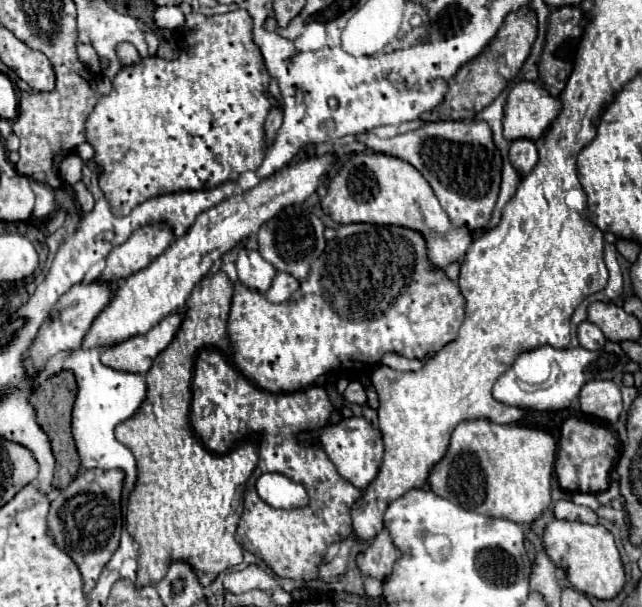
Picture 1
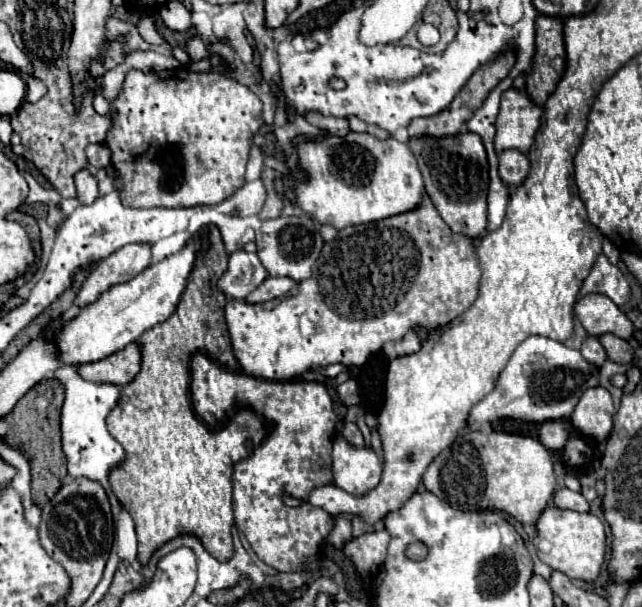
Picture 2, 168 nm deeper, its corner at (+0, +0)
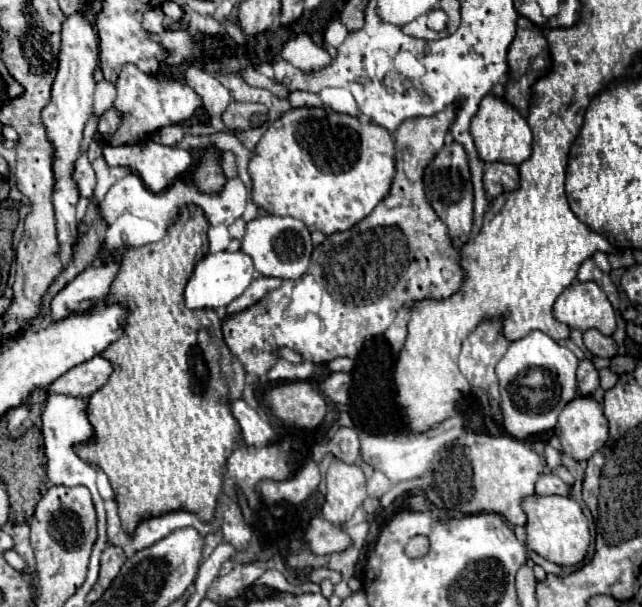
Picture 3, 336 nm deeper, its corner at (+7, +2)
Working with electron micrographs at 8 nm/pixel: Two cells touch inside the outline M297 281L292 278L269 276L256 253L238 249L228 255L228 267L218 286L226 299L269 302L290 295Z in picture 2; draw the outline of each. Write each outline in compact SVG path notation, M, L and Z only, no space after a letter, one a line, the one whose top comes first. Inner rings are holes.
M238 249L228 255L228 267L218 286L226 299L246 300L269 276L256 253Z
M268 276L266 281L263 281L262 286L247 296L246 302L257 304L283 298L290 295L295 290L296 285L298 285L297 281L292 280L292 278Z

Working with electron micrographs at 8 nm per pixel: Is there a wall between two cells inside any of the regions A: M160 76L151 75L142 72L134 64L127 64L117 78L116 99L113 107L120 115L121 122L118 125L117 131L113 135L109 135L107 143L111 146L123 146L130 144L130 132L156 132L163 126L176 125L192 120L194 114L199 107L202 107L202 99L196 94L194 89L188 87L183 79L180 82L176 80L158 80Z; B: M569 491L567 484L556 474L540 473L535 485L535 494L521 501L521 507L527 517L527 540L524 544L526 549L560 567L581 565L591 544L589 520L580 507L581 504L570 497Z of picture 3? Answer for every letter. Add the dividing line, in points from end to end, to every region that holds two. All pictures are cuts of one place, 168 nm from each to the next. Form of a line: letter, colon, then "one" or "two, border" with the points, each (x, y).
A: one
B: two, border (535, 494), (552, 494), (568, 495)

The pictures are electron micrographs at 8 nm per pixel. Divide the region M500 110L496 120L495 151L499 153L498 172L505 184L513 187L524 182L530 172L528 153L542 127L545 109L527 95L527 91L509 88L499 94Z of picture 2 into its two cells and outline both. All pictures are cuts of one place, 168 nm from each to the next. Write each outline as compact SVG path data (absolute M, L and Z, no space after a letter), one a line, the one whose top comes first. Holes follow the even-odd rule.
M509 88L499 94L500 110L496 120L495 151L519 150L528 155L542 127L545 109L527 95L527 91Z
M514 149L500 151L498 172L505 184L520 185L530 172L528 155Z

